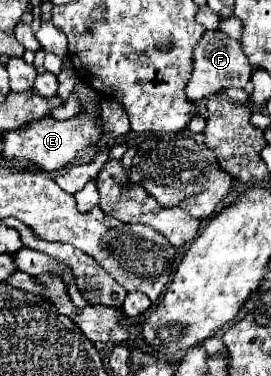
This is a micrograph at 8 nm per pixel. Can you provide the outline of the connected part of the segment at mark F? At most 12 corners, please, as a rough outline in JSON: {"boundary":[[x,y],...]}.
{"boundary":[[208,30],[194,50],[192,102],[244,88],[254,68],[238,40]]}

